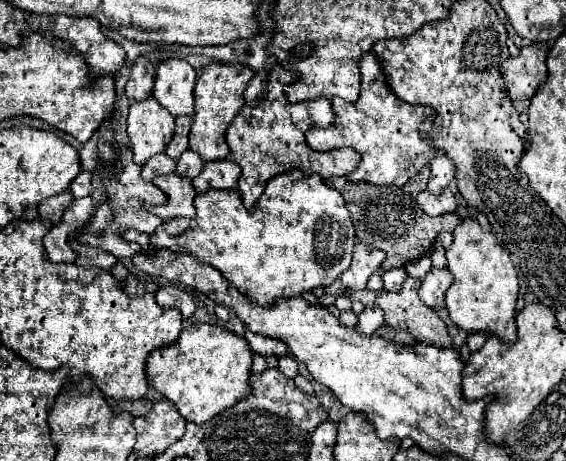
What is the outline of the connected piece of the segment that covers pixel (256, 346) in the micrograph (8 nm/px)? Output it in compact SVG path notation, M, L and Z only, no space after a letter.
M245 330L245 340L249 342L249 346L251 346L251 350L255 354L277 356L277 358L287 354L287 346L283 342L267 338L267 336L261 336L261 334L251 334L251 330Z

